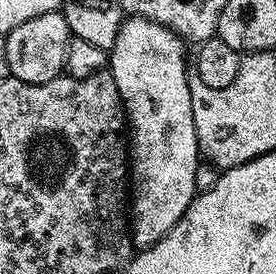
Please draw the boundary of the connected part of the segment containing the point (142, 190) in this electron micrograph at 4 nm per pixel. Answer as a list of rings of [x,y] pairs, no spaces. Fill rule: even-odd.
[[[127,16],[124,17],[123,25],[117,32],[117,40],[109,51],[109,72],[119,89],[119,101],[123,104],[125,122],[129,127],[129,218],[137,218],[139,230],[147,230],[147,247],[152,246],[155,242],[160,242],[171,231],[173,224],[177,224],[177,220],[181,220],[181,216],[187,210],[189,204],[195,201],[197,197],[194,180],[201,161],[201,151],[199,137],[193,124],[193,104],[191,103],[193,82],[189,77],[189,50],[187,54],[186,48],[188,49],[184,39],[180,38],[168,26],[164,26],[162,22],[154,21],[147,16]]]

